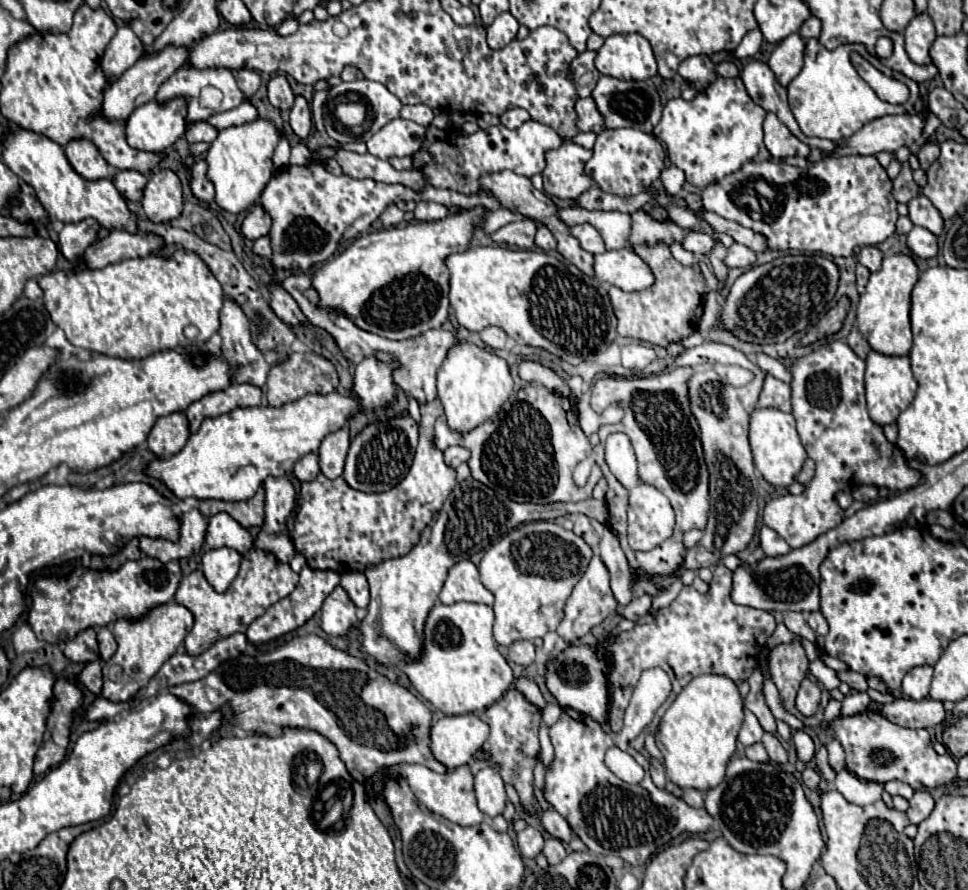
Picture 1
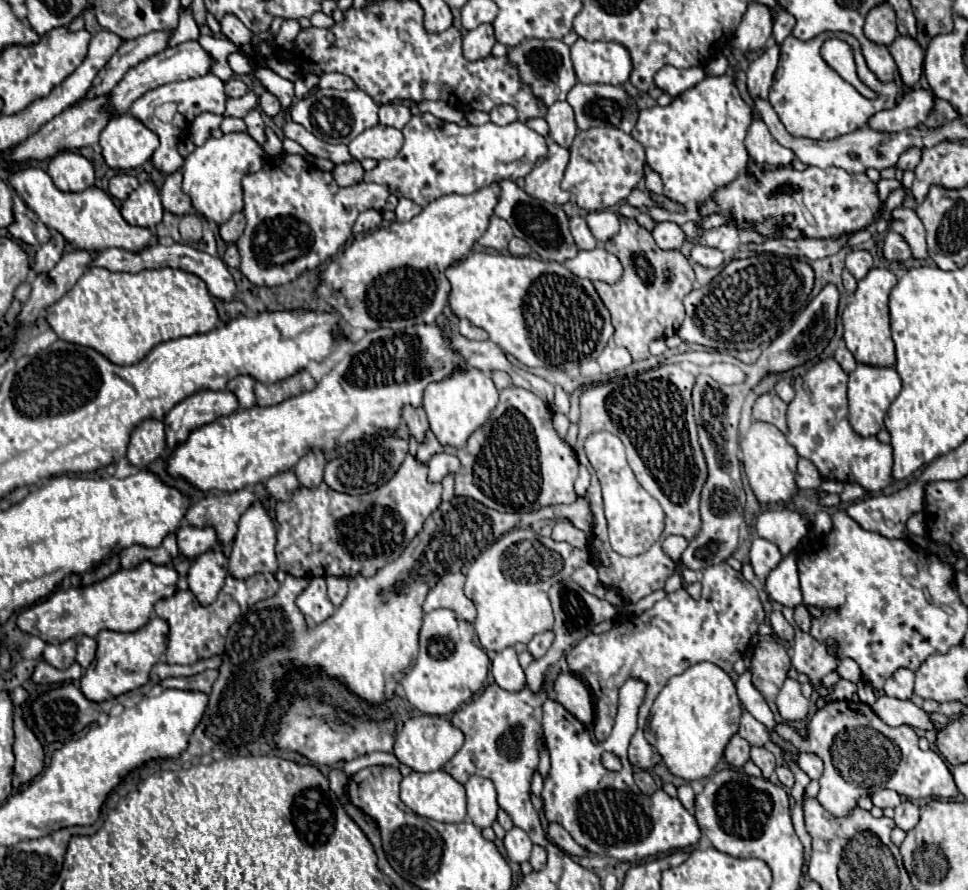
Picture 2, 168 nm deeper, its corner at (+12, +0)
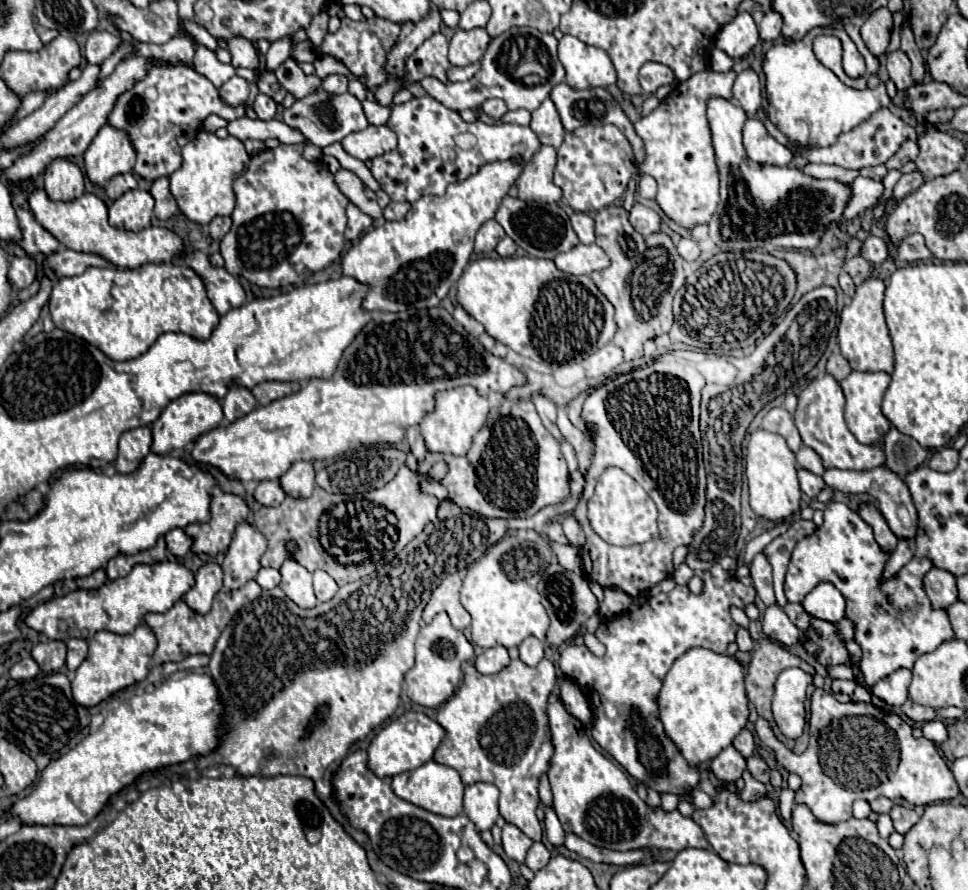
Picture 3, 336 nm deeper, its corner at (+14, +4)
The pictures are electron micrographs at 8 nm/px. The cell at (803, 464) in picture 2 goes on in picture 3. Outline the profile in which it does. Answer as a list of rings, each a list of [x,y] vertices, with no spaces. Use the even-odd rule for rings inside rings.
[[[802,446],[800,448],[800,452],[796,454],[796,460],[798,460],[798,466],[802,466],[802,468],[806,468],[806,470],[810,470],[810,472],[814,472],[814,474],[824,474],[824,466],[822,466],[822,460],[820,460],[820,456],[812,450],[812,448],[808,448],[808,446]]]

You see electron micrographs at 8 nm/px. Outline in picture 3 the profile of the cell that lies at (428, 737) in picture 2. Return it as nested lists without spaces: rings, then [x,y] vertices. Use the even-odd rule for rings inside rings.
[[[404,712],[394,722],[384,726],[374,736],[374,740],[370,742],[370,746],[366,750],[366,754],[368,754],[368,768],[378,778],[396,776],[396,774],[414,770],[414,768],[422,766],[424,762],[432,760],[432,754],[438,748],[442,738],[444,738],[444,730],[438,726],[438,722],[434,722],[432,718],[428,718],[422,712]]]

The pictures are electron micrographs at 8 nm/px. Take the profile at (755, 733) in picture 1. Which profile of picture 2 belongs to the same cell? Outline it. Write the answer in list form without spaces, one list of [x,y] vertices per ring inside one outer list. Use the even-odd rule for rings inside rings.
[[[734,734],[726,746],[726,752],[724,752],[724,758],[730,766],[734,768],[742,768],[744,762],[750,758],[750,744],[740,736],[740,734]]]

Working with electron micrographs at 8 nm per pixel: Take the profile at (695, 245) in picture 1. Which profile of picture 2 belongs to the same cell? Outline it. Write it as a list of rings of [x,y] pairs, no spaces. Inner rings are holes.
[[[660,222],[654,228],[652,236],[662,250],[680,250],[686,240],[686,234],[682,232],[682,228],[674,222]]]

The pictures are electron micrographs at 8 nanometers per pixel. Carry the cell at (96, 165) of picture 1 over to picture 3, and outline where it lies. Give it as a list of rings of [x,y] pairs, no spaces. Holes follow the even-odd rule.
[[[64,158],[48,164],[44,172],[44,192],[54,202],[70,202],[84,194],[84,174],[82,170]]]

